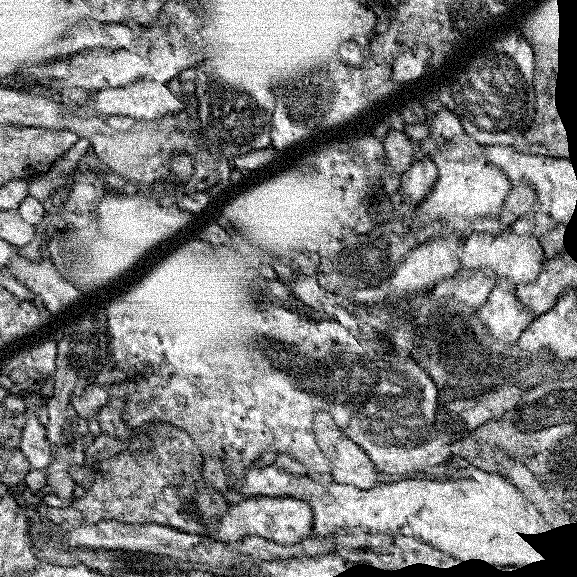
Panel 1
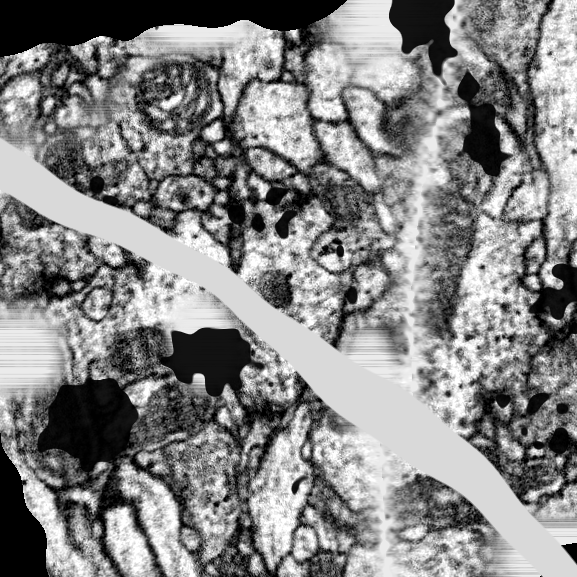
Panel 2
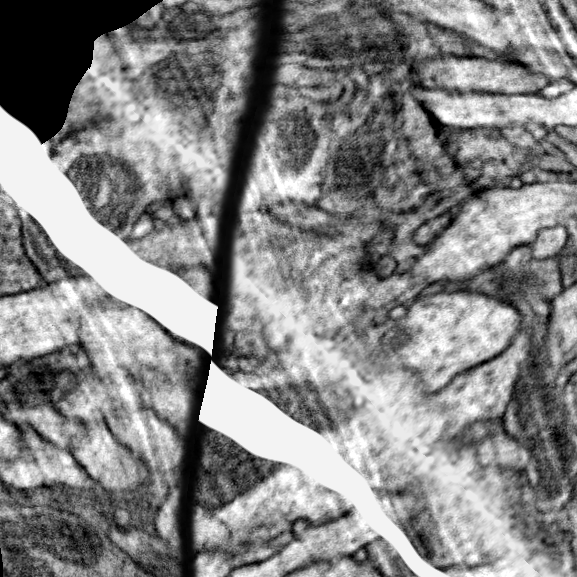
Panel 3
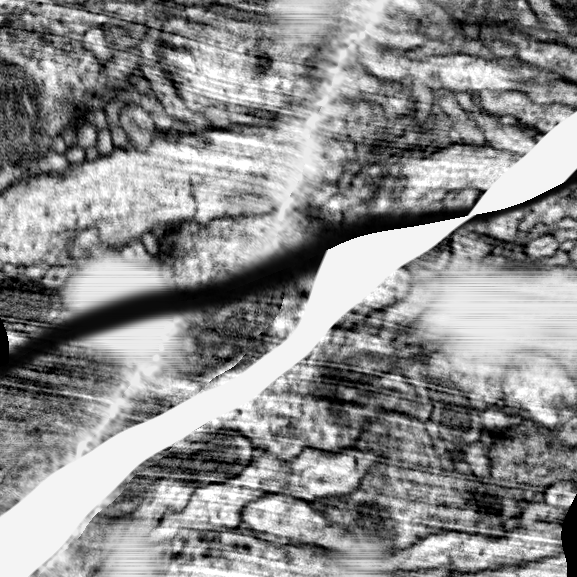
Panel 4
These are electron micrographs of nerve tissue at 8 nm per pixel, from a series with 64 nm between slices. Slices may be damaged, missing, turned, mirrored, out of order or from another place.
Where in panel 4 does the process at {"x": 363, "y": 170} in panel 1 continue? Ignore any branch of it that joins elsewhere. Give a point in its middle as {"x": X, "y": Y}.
{"x": 192, "y": 259}

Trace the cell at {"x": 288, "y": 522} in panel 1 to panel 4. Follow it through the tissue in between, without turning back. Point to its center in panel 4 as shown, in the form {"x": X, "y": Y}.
{"x": 284, "y": 519}

